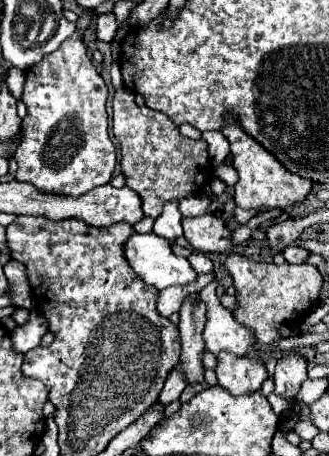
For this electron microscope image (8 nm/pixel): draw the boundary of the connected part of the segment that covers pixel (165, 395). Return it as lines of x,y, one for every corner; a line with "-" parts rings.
173,368
173,370
169,372
165,384
163,384
159,402
161,402
163,406
167,406
167,404
179,400
179,394
185,390
185,386
187,386
187,378
185,378
185,374
183,374
179,368

